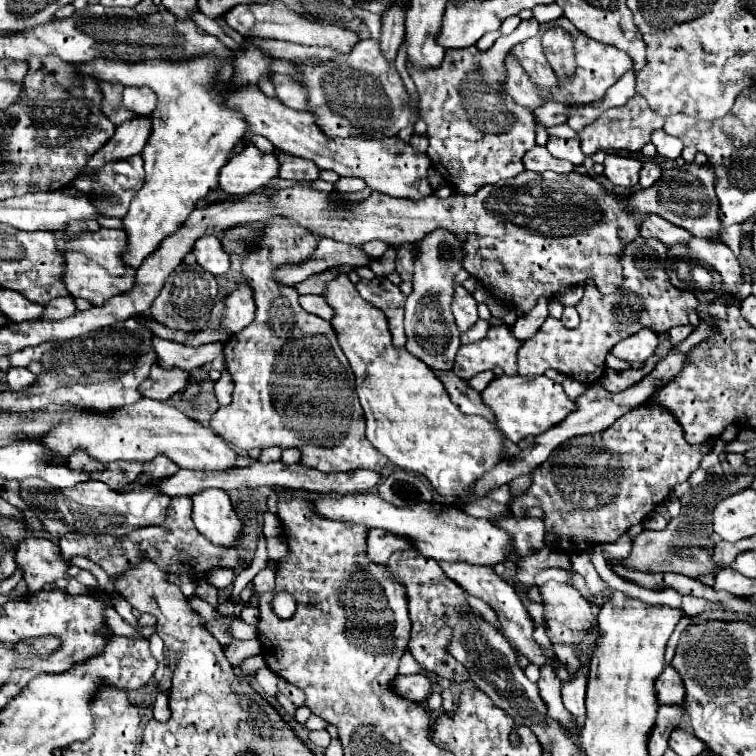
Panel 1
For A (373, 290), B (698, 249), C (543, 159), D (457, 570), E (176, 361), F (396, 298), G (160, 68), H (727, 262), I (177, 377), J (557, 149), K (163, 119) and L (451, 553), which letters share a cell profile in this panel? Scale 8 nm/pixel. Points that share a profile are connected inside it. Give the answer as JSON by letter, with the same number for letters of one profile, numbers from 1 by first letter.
{"A":1,"B":2,"C":3,"D":4,"E":5,"F":1,"G":6,"H":2,"I":7,"J":8,"K":6,"L":9}

